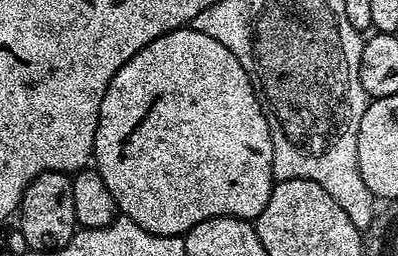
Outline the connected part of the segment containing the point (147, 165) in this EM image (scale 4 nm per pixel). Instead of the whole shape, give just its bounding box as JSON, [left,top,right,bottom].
[92,26,275,236]

